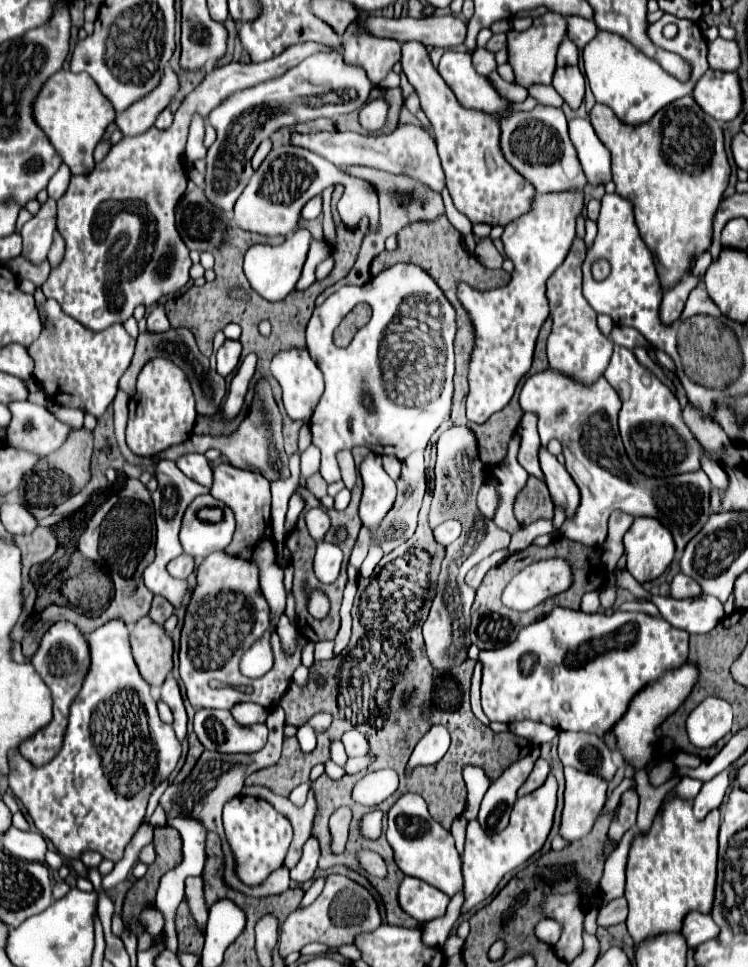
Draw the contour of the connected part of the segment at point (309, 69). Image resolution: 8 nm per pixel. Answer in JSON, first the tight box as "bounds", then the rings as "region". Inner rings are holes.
{"bounds":[204,52,374,212],"region":[[[318,52],[308,56],[298,66],[280,78],[266,80],[254,88],[234,92],[228,96],[214,112],[210,112],[208,124],[218,132],[216,142],[206,154],[206,174],[204,174],[204,194],[216,208],[230,212],[246,188],[252,166],[250,158],[256,146],[274,134],[278,128],[294,126],[300,122],[316,118],[338,118],[340,114],[362,108],[368,102],[368,94],[374,84],[366,78],[366,72],[356,66],[348,66],[338,52]]]}

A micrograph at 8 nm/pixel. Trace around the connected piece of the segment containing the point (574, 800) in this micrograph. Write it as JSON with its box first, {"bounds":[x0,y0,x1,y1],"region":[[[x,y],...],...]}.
{"bounds":[560,768,608,842],"region":[[[564,768],[566,776],[566,792],[564,792],[564,812],[562,812],[562,824],[560,834],[574,842],[586,836],[596,818],[600,816],[600,810],[606,802],[606,790],[608,782],[600,776],[580,772],[576,768]]]}

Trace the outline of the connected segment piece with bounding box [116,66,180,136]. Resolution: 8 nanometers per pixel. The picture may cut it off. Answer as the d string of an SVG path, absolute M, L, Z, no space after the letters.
M166 66L166 72L162 74L158 88L142 96L142 100L136 100L134 106L126 108L126 112L116 114L116 126L122 130L124 136L138 136L146 132L148 128L154 126L156 116L170 106L178 88L180 88L178 74L170 66Z

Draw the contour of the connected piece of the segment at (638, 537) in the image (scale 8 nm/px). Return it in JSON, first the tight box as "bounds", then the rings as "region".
{"bounds":[624,518,674,582],"region":[[[636,518],[624,534],[628,572],[640,582],[656,580],[674,558],[674,538],[660,520]]]}

